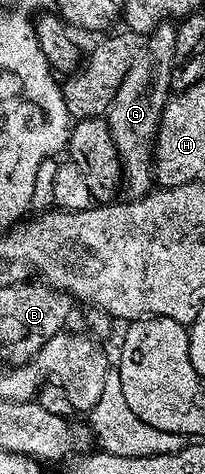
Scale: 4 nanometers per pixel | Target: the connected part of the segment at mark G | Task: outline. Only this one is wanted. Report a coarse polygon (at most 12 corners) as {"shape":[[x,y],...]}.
{"shape":[[160,23],[109,102],[124,190],[148,195],[175,66]]}

